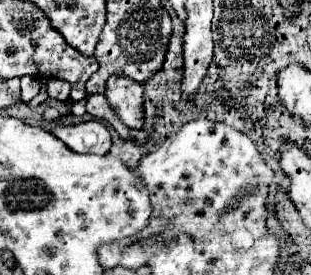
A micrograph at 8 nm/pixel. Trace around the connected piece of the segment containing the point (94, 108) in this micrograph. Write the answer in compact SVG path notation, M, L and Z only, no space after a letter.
M89 95L89 97L87 97L87 113L89 113L91 117L95 117L95 119L107 121L107 123L119 133L119 137L125 139L125 141L133 139L135 143L145 143L147 137L149 137L145 131L133 131L133 129L129 129L127 125L123 125L123 123L117 119L117 115L115 115L115 111L111 109L111 105L107 103L105 95Z

